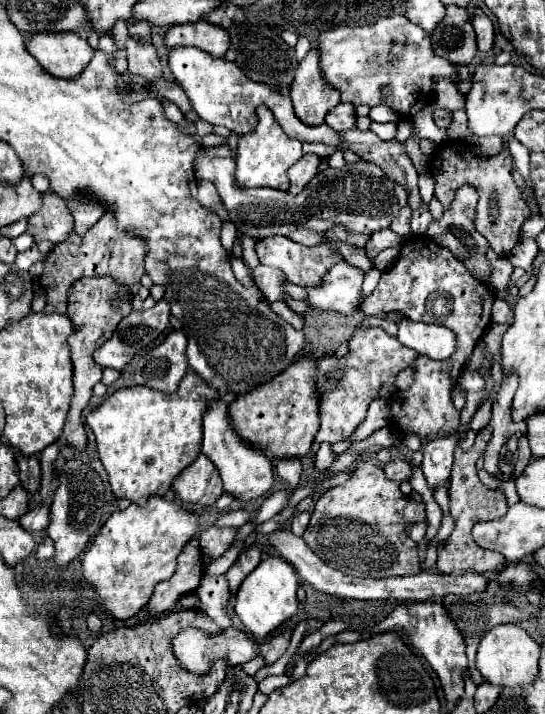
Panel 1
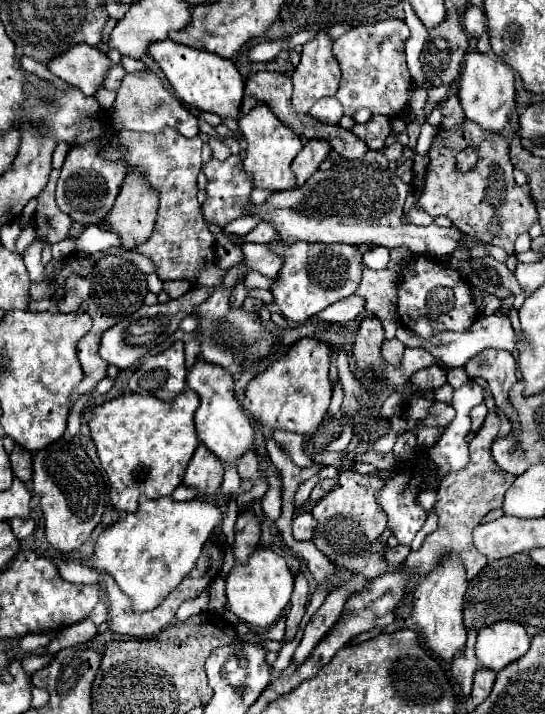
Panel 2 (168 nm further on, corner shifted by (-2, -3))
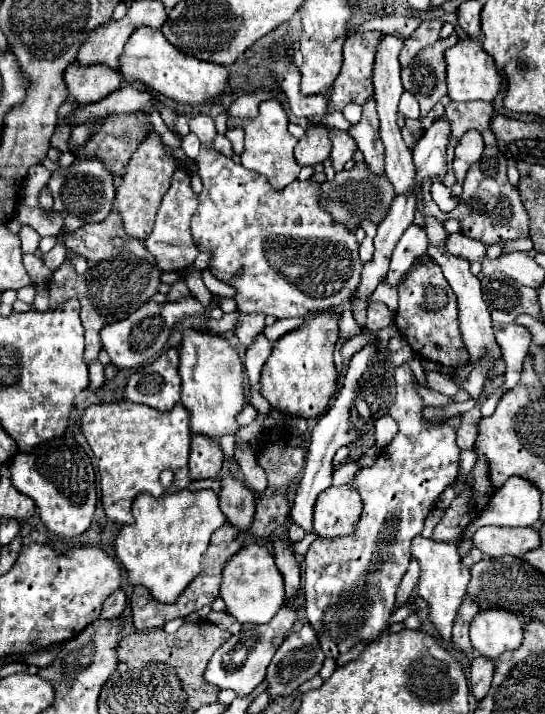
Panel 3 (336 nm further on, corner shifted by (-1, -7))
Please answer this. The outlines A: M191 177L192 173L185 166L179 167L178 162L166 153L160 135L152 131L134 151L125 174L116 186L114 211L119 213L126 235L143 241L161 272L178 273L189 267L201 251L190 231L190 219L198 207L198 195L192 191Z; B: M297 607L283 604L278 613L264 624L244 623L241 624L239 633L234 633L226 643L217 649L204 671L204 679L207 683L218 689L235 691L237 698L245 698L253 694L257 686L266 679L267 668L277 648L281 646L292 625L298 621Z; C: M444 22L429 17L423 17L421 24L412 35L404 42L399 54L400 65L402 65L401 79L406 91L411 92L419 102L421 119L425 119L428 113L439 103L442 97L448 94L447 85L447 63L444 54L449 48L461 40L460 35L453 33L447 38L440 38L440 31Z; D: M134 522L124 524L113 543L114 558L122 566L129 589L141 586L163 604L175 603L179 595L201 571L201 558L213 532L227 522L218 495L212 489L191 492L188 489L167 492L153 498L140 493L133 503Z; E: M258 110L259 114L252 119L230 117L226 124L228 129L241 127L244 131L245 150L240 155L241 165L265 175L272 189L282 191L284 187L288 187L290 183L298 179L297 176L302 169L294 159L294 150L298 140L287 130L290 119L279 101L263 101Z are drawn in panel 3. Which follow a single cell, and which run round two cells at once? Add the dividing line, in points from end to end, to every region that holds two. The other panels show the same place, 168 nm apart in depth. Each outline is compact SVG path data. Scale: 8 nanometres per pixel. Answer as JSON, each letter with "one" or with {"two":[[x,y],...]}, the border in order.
{"A":{"two":[[177,165],[173,171],[169,186],[156,210],[152,229],[142,240]]},"B":"one","C":{"two":[[440,38],[427,44],[402,68]]},"D":"one","E":"one"}

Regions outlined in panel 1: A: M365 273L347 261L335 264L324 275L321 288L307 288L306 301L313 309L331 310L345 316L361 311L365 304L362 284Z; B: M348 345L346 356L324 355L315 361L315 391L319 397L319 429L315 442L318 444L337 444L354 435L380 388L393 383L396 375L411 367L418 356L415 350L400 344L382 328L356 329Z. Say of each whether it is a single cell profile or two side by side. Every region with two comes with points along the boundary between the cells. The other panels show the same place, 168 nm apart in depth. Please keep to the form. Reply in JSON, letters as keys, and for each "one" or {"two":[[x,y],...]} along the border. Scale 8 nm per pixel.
{"A":"one","B":"one"}

